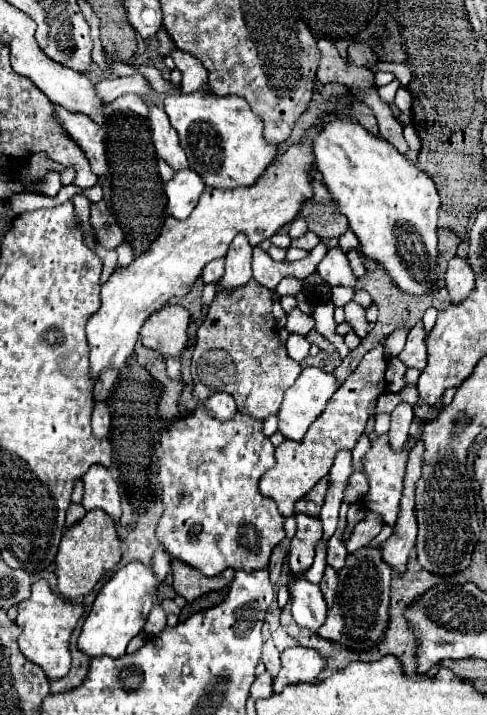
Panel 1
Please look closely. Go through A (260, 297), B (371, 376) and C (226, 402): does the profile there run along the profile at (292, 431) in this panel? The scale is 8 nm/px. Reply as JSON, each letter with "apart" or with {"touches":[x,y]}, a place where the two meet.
{"A":{"touches":[287,389]},"B":{"touches":[316,417]},"C":"apart"}

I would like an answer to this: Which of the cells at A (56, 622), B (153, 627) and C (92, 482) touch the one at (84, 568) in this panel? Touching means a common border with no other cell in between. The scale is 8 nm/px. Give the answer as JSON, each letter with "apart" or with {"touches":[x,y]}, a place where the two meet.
{"A":{"touches":[65,597]},"B":"apart","C":{"touches":[104,511]}}

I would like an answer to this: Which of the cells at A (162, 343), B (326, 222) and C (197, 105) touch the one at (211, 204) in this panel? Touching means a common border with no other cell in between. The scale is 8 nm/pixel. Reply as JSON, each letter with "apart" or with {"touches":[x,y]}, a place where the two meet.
{"A":{"touches":[149,315]},"B":{"touches":[309,197]},"C":{"touches":[241,185]}}

